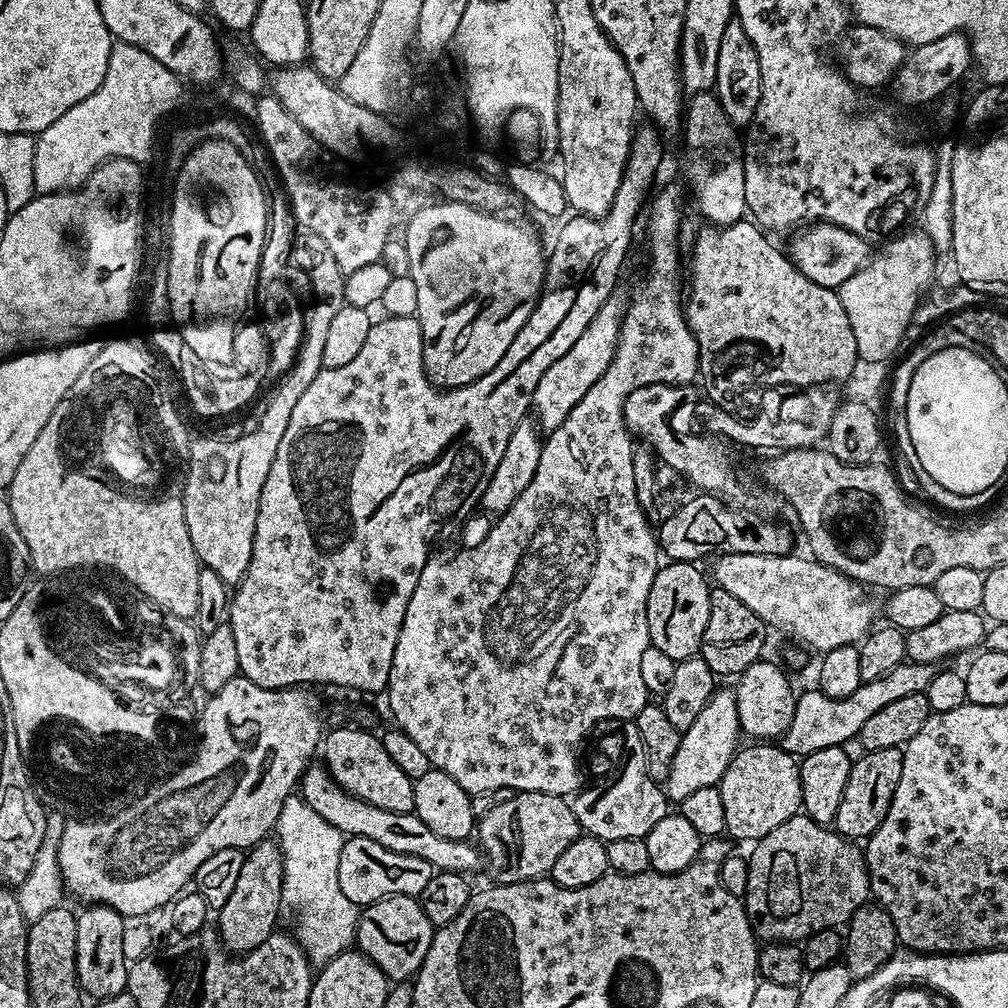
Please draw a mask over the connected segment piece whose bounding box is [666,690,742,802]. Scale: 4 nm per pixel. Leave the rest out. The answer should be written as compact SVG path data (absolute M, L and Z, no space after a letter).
M718 690L706 702L702 714L690 726L690 730L682 733L678 742L678 754L674 754L670 774L666 781L666 795L669 801L685 800L694 790L702 790L705 786L717 786L722 774L726 774L726 766L730 766L733 756L738 751L742 733L738 722L738 706L735 691Z

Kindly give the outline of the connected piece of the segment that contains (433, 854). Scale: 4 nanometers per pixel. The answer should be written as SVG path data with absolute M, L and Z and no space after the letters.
M309 767L302 777L302 797L314 808L315 813L320 814L326 822L330 823L343 833L345 837L361 836L370 838L370 842L378 842L378 846L386 846L386 850L394 850L398 854L410 854L430 862L433 869L442 872L459 872L461 874L472 874L479 864L482 864L482 853L475 843L468 840L451 840L450 838L438 838L422 818L418 818L415 812L395 812L394 810L382 810L373 804L367 804L365 800L358 800L351 792L344 791L331 775L323 767Z

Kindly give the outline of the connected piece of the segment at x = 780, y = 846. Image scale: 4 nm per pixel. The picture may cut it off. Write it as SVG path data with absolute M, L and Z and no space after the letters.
M797 814L782 822L782 826L774 826L770 834L755 841L753 848L756 849L752 856L747 857L748 881L742 899L752 931L761 941L800 942L819 928L845 925L869 899L871 888L865 851L855 841L846 839L835 829L816 824L806 815Z

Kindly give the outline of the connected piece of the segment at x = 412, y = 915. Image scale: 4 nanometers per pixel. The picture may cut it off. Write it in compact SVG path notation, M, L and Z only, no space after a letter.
M387 896L361 911L354 944L365 958L384 971L389 981L404 982L420 971L433 931L434 925L426 918L426 910L422 910L417 897Z

